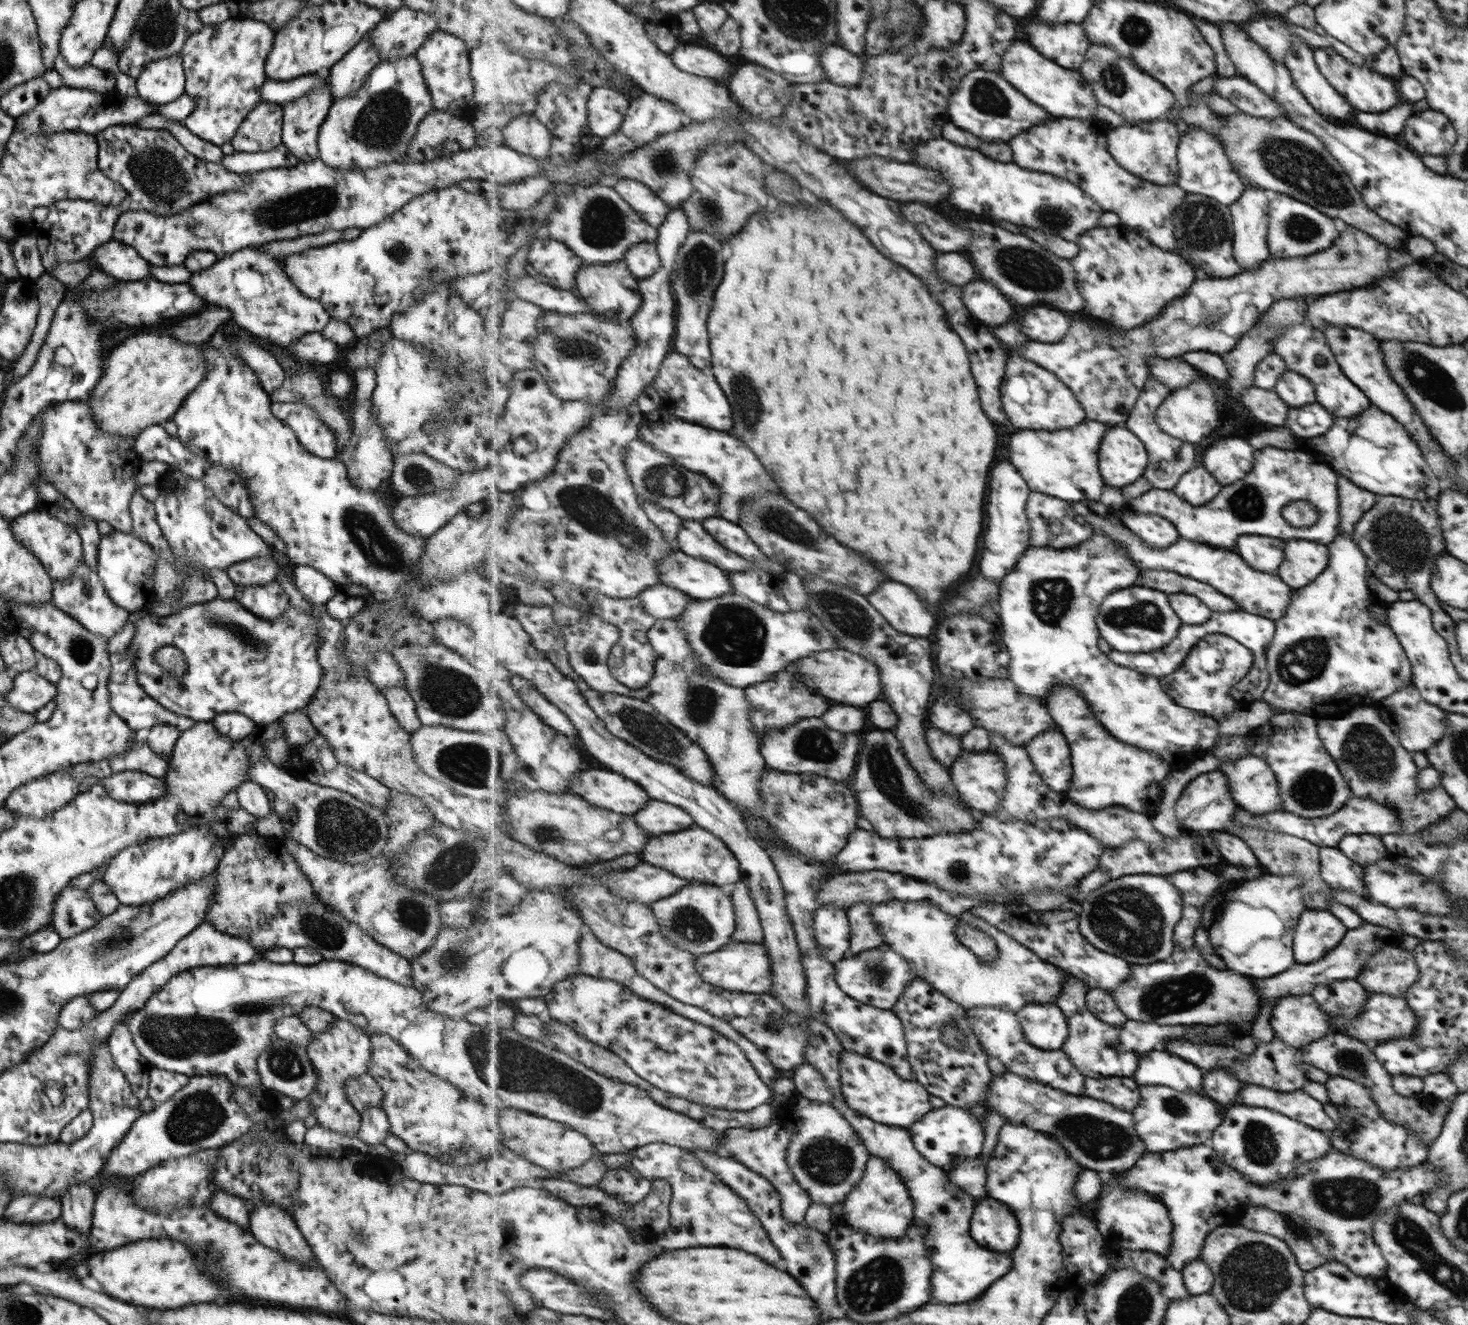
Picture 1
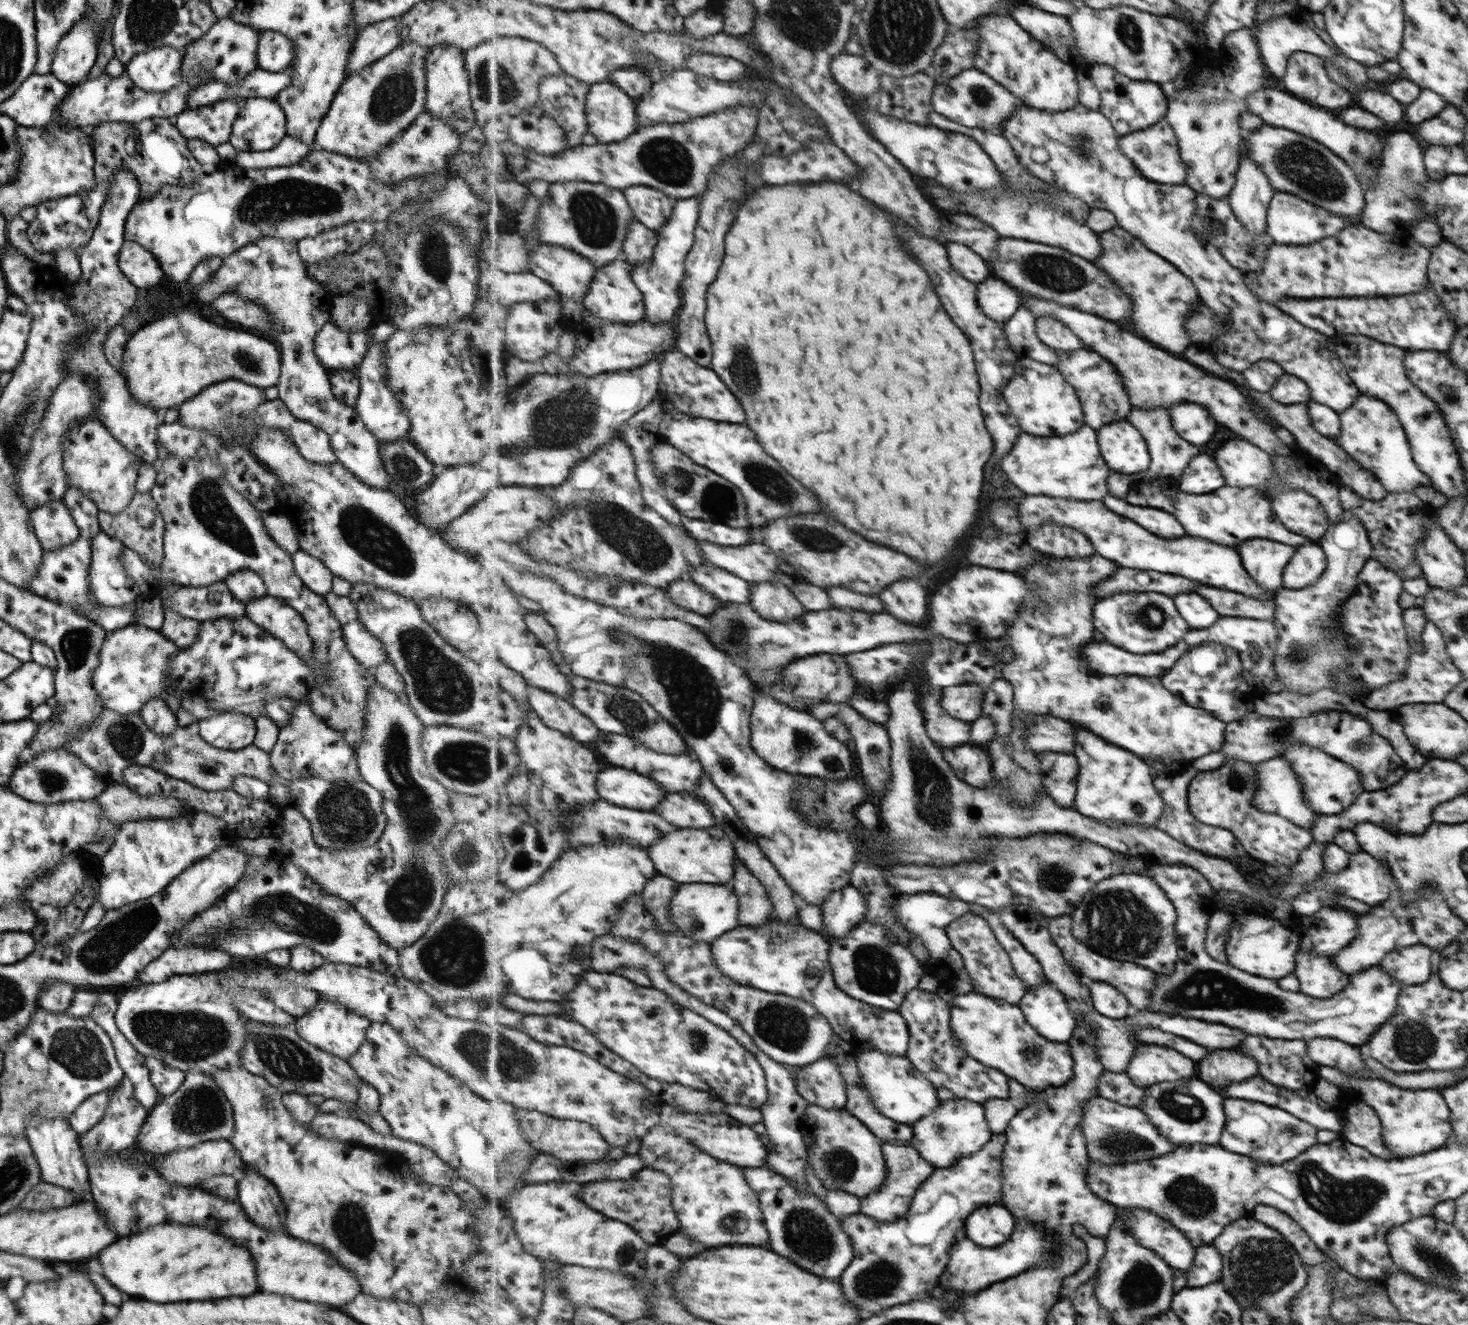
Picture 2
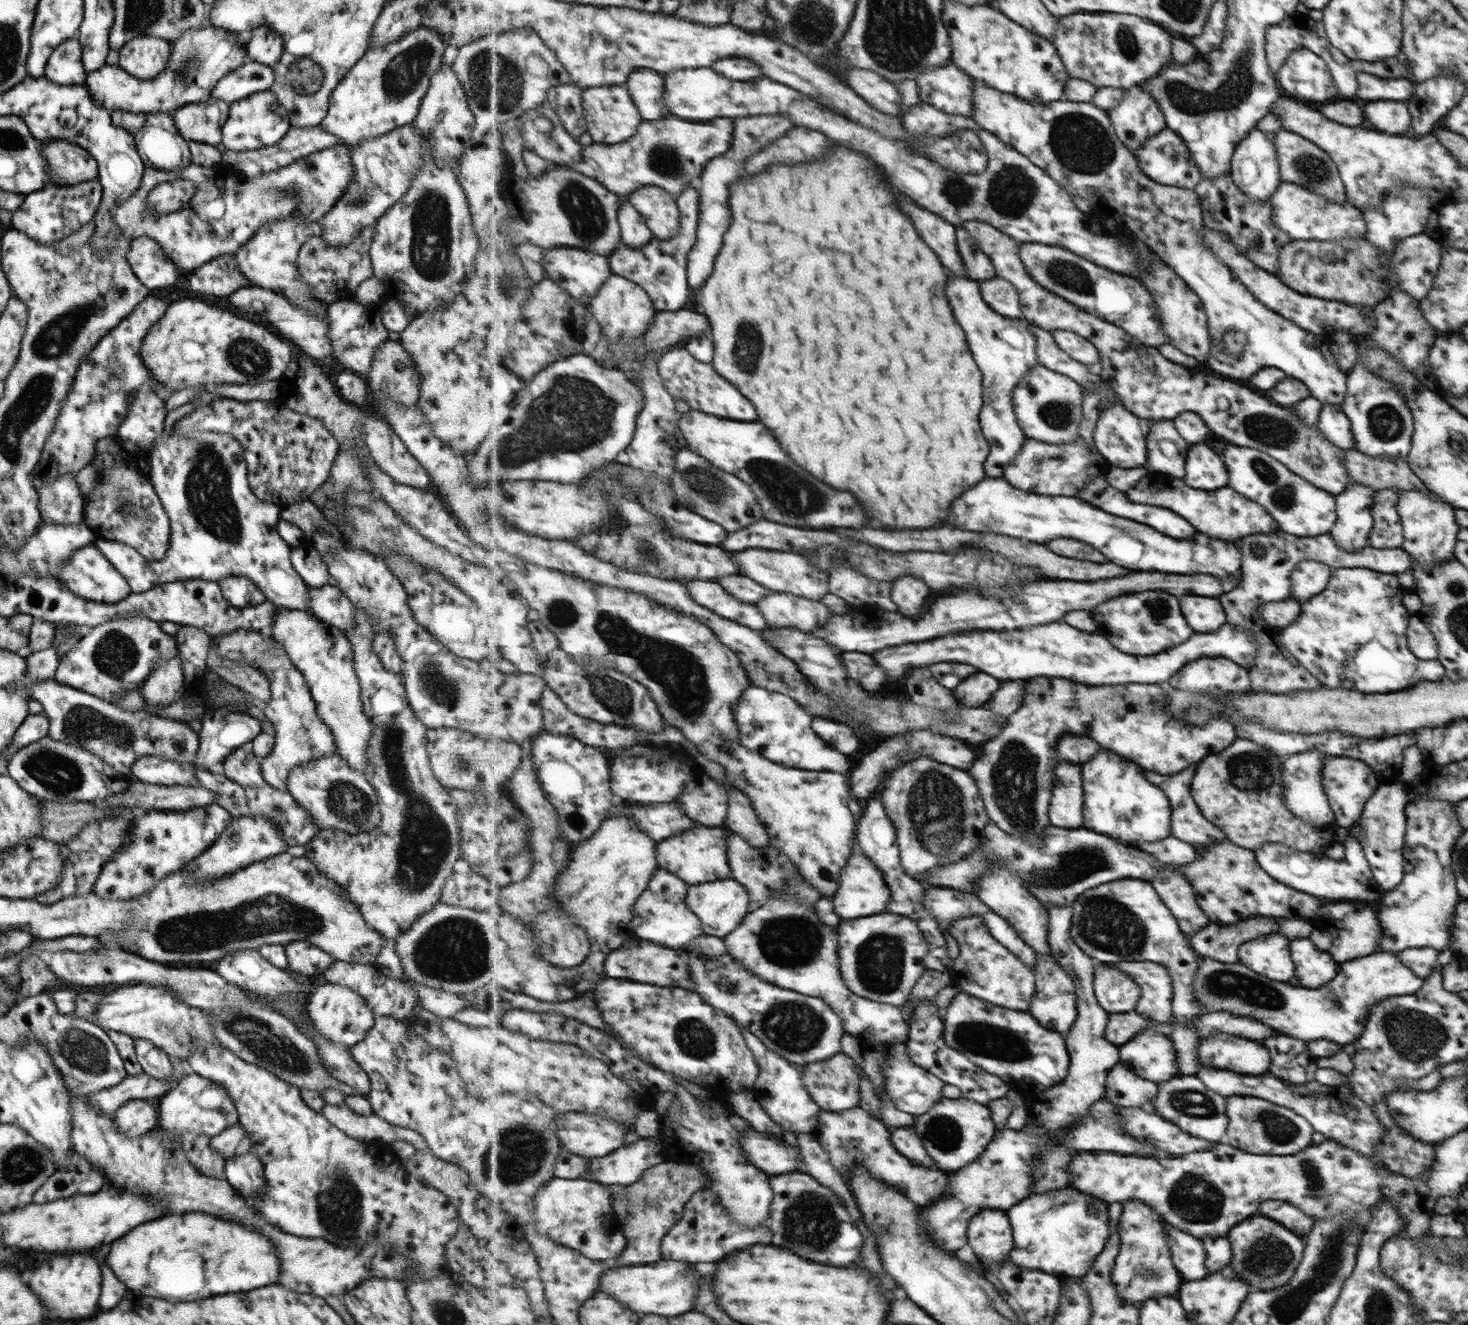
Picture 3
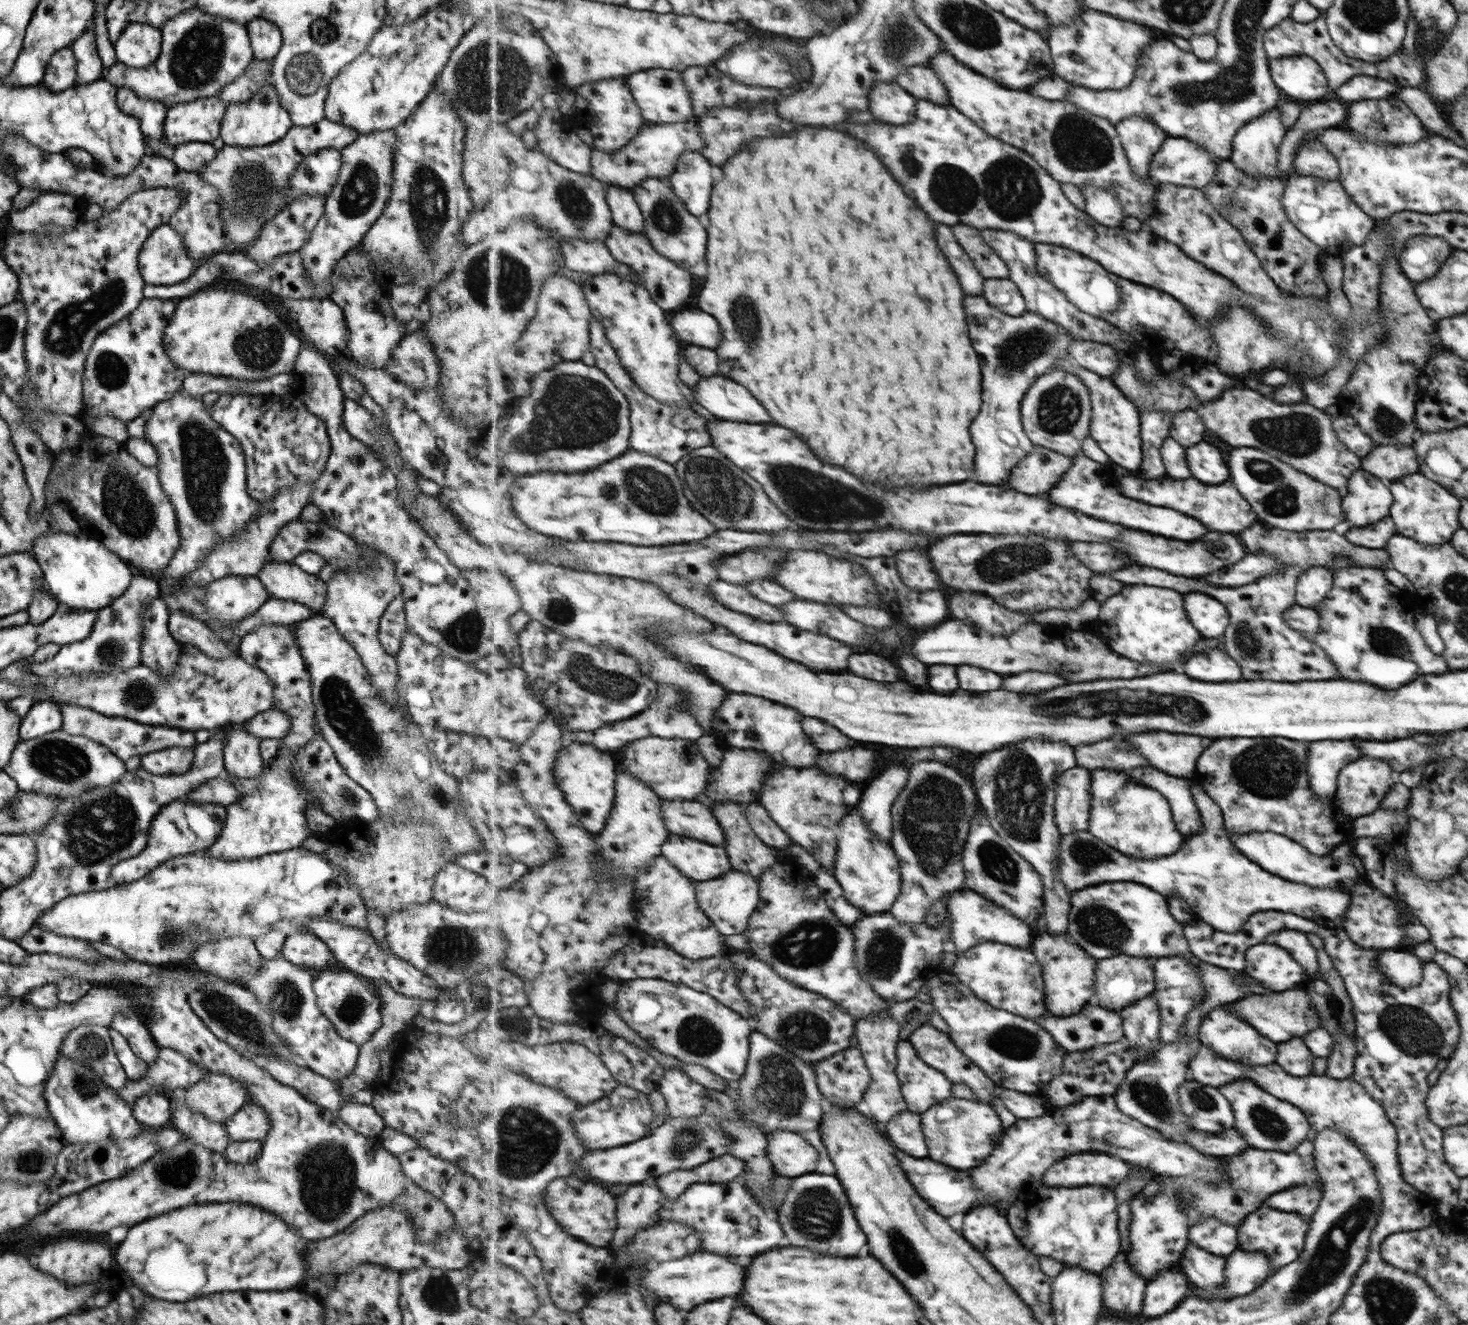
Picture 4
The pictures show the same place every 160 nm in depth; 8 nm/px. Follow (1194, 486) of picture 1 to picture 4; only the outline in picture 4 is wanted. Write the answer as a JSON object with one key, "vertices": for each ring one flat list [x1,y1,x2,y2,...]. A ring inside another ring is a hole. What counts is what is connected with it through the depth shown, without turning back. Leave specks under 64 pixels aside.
{"vertices":[[1207,442,1189,446,1189,470,1193,470,1193,478,1205,484,1221,484,1231,478,1221,452]]}

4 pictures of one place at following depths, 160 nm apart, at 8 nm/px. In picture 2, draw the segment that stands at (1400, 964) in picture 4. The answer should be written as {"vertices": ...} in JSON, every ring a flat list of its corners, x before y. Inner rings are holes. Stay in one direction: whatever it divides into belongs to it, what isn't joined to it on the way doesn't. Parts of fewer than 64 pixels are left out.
{"vertices":[[1153,866,1145,874,1157,878,1161,890,1169,894,1169,902,1177,906,1177,934,1181,934,1181,966,1171,973,1155,974,1156,988,1152,990,1150,1012,1223,1024,1248,1036,1306,1042,1321,1037,1359,1048,1363,1048,1368,1038,1396,1012,1396,1003,1405,984,1397,982,1379,964,1349,974,1348,986,1332,997,1321,999,1299,991,1283,991,1273,979,1247,974,1231,964,1217,962,1204,947,1209,918,1217,910,1204,875,1187,866]]}

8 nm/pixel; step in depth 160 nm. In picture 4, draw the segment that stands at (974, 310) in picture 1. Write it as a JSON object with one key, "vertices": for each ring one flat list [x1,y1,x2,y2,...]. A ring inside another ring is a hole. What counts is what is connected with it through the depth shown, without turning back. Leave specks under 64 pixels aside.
{"vertices":[[986,279,983,295,1005,314,1022,315,1029,311,1024,294,1013,279]]}

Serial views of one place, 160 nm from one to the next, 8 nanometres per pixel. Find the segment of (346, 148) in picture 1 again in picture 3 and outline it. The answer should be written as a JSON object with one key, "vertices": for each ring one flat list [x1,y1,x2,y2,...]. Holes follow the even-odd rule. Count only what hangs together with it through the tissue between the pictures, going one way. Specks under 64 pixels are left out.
{"vertices":[[417,26,415,30,404,34,389,44,369,48,335,86,329,97,327,113,321,119,318,127,335,136,339,144,351,148,351,146,355,146,364,140,381,136,394,128,408,125,418,113,421,99,428,87,429,77,433,71,443,66,441,60,446,46,446,42,435,30]]}

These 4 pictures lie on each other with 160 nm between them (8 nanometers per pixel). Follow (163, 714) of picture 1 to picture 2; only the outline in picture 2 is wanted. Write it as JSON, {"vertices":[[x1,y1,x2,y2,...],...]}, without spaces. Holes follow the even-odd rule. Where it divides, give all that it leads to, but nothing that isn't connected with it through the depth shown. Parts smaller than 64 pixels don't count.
{"vertices":[[137,624,125,625,123,628,109,632,98,652,98,665,91,675,91,688,96,690,97,696,105,709,112,710,125,716,126,714,140,714,141,707,152,698,160,698,164,701,169,710,175,715,179,706,176,692,169,691,166,666,176,654,178,648,159,630,139,626]]}

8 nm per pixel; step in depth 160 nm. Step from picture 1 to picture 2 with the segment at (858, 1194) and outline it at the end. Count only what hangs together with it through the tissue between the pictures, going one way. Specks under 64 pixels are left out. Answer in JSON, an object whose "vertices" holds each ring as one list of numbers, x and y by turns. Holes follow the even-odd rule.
{"vertices":[[889,1140,884,1143,884,1155,889,1164,888,1181,885,1181,883,1188,877,1192,860,1197,860,1213,867,1214,879,1222,897,1222,912,1208,918,1189,932,1176,936,1168,921,1156,921,1153,912,1145,912,1141]]}

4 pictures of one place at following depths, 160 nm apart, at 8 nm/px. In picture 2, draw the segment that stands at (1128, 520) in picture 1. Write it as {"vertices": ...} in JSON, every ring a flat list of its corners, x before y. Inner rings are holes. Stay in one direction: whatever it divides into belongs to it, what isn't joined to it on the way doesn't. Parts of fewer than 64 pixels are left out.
{"vertices":[[1107,496,1105,504,1115,512,1115,514,1125,514,1125,518,1133,518,1135,522,1141,522,1147,530,1153,530,1159,538,1179,538,1183,536,1183,528,1179,522,1163,512,1163,510,1153,510,1153,508,1143,508,1143,506,1133,506,1121,498]]}

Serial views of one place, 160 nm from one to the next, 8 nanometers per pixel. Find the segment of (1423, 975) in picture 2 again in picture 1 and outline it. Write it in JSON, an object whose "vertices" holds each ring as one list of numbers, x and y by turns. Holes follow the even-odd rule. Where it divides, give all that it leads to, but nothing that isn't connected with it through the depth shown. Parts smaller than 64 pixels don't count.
{"vertices":[[1387,947,1367,958,1355,979,1364,990,1402,997,1419,978,1417,965,1413,954,1399,947]]}

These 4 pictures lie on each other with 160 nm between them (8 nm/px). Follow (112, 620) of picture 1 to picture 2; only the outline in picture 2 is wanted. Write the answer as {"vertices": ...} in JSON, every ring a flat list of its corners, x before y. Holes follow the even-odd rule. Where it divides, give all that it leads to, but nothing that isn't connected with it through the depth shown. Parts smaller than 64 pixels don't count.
{"vertices":[[77,536,77,539,61,549,42,551,41,564,28,585,28,590,50,601,62,602,78,610,96,608,98,602,90,595,89,588,90,542]]}

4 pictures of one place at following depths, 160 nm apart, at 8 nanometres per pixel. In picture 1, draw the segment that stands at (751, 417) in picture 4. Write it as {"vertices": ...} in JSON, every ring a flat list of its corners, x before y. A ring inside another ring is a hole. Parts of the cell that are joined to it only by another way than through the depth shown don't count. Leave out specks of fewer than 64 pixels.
{"vertices":[[675,351,669,353,667,360,660,366,660,373,653,387,664,403,675,410,675,416,679,419,696,422,709,429,731,430,733,428,731,404,729,404,725,392,721,390,719,382,715,380,715,376,707,374,707,372,709,371,699,370,687,356]]}

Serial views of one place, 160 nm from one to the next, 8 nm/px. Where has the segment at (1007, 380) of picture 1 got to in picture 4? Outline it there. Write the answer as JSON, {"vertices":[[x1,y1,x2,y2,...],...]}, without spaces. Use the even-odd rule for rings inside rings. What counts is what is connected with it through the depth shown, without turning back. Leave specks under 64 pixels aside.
{"vertices":[[1054,369,1044,374,1043,377,1039,377,1025,394,1020,413,1024,418,1024,431,1036,446,1043,446,1072,457,1082,454,1083,440,1090,434,1093,406,1088,386,1083,384,1080,376,1061,369]]}

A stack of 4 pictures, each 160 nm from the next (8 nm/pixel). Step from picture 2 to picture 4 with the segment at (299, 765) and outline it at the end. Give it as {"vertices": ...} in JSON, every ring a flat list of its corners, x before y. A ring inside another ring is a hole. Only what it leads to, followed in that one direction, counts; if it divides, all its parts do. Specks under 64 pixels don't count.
{"vertices":[[260,624,239,640,237,655,251,666,266,674,273,685,271,709,278,710,290,718,287,734,280,739,284,750,299,750,320,730,314,719,314,706,310,695,311,680,300,655,299,647,290,630,290,625]]}

